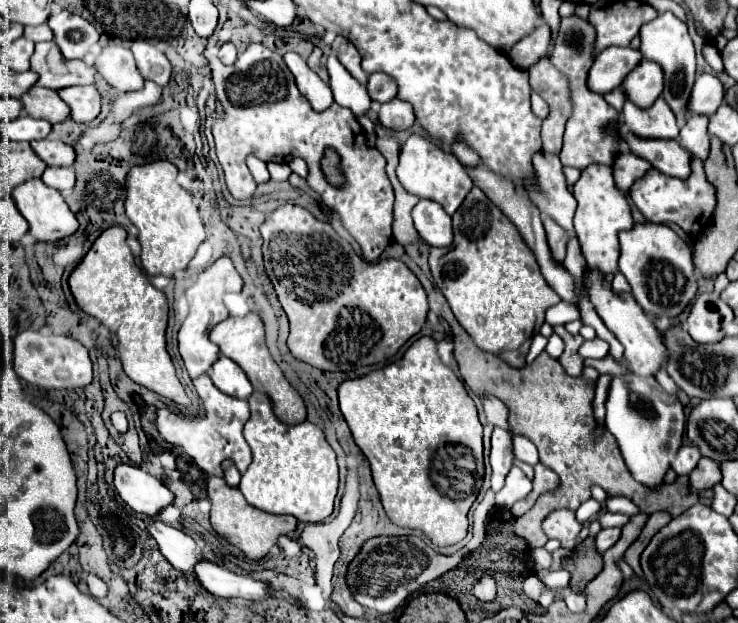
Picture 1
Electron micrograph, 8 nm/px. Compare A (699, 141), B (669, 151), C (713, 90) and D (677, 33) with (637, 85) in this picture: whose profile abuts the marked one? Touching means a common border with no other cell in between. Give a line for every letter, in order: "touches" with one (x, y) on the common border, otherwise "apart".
A: apart
B: apart
C: apart
D: touches (660, 70)

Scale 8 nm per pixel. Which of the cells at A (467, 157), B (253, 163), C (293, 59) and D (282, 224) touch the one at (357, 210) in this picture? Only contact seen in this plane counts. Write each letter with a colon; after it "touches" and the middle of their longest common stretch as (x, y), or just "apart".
A: apart
B: touches (249, 168)
C: touches (300, 91)
D: touches (367, 260)

